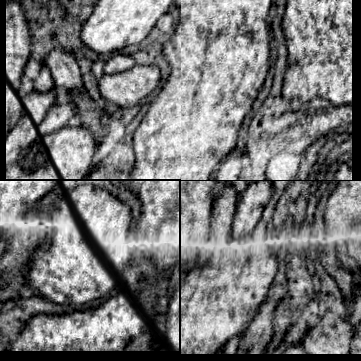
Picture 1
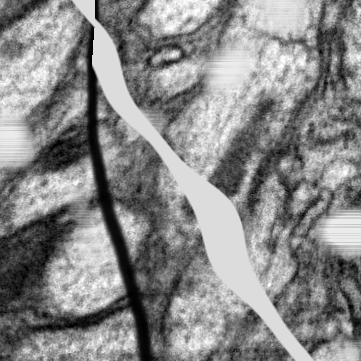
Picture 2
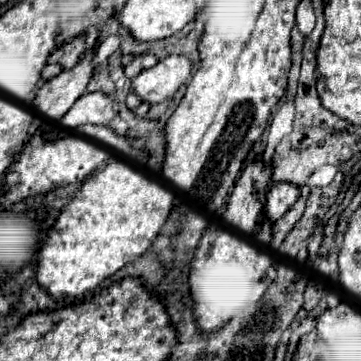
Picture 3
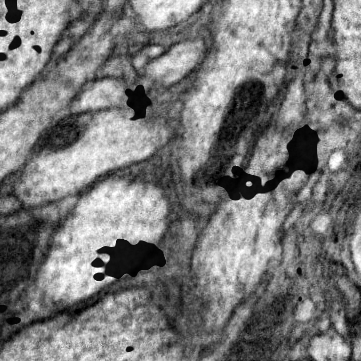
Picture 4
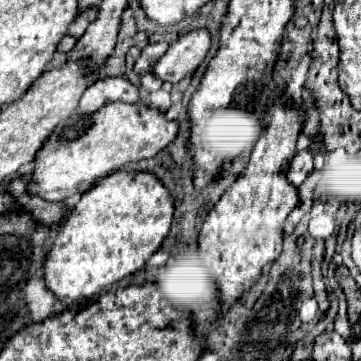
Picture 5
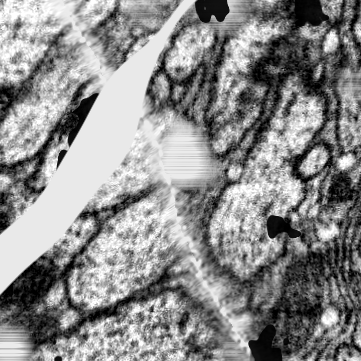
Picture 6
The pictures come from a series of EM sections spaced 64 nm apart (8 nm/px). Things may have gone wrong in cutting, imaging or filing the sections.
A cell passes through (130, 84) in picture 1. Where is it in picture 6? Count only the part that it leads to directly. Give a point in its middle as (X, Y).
(194, 43)

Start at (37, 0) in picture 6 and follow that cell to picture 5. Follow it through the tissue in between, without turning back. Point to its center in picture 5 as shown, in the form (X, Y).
(2, 53)

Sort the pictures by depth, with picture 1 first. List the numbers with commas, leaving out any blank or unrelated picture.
1, 2, 3, 4, 5, 6

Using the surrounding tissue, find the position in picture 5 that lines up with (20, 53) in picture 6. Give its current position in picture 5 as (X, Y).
(28, 57)

